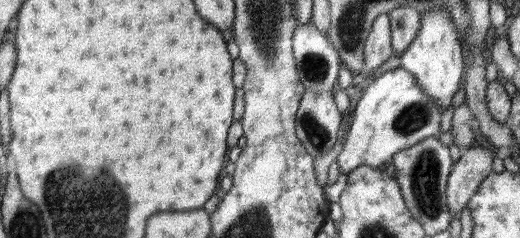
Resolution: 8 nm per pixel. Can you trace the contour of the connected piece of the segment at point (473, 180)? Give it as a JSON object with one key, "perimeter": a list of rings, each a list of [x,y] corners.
{"perimeter":[[[475,145],[463,150],[461,158],[452,164],[446,186],[446,203],[451,217],[460,216],[481,181],[491,174],[494,158],[498,156],[492,150]]]}

